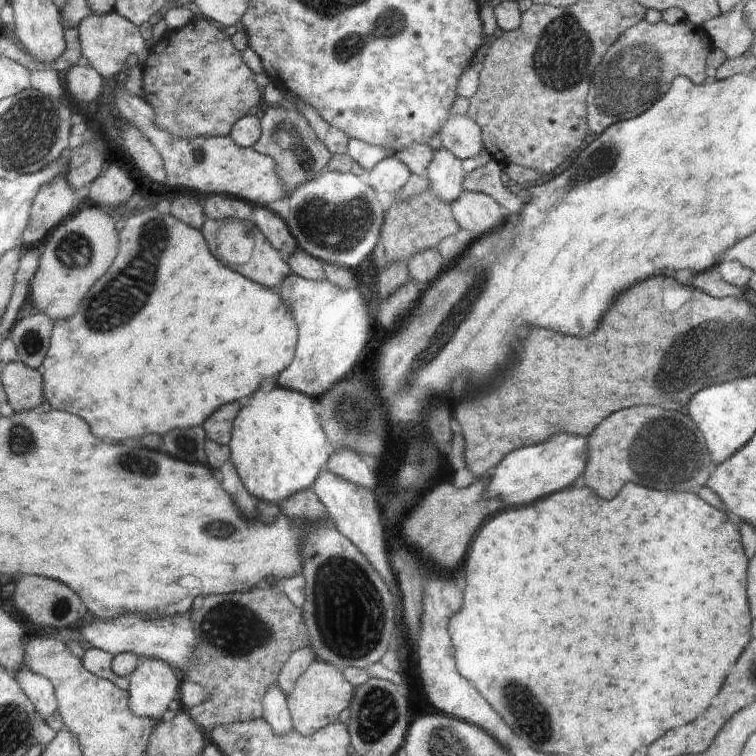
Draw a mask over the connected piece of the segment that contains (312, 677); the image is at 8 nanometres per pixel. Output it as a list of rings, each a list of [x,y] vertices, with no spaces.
[[[315,658],[310,668],[298,678],[294,690],[288,696],[288,712],[294,730],[304,736],[312,736],[324,726],[335,723],[338,720],[338,714],[349,708],[352,696],[354,696],[354,688],[344,677],[342,670],[332,663]]]

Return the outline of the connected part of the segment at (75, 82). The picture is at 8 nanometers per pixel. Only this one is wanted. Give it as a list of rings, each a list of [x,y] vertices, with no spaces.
[[[91,64],[75,66],[67,74],[67,84],[70,95],[78,102],[96,102],[104,92],[103,74]]]

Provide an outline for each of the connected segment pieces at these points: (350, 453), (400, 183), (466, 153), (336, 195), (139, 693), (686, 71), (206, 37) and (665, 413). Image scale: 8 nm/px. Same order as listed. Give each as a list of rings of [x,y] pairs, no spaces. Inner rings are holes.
[[[336,448],[328,458],[328,470],[356,486],[375,490],[377,478],[368,465],[361,460],[359,455],[350,448]]]
[[[392,155],[382,158],[366,176],[372,188],[389,199],[406,184],[410,174],[408,167]]]
[[[454,114],[448,118],[438,136],[444,148],[461,161],[477,156],[483,147],[480,126],[466,114]]]
[[[325,167],[318,178],[308,180],[306,184],[298,186],[291,196],[288,197],[288,218],[285,221],[290,234],[296,239],[298,248],[304,250],[323,262],[330,264],[338,264],[344,268],[356,268],[358,264],[364,262],[364,258],[374,250],[376,242],[378,242],[378,234],[380,228],[383,228],[384,212],[380,210],[380,202],[376,198],[376,192],[366,186],[360,176],[350,172],[340,172],[336,170],[328,170]]]
[[[144,658],[140,668],[130,677],[128,690],[131,694],[131,707],[134,712],[159,722],[171,715],[173,704],[179,699],[180,675],[176,665],[162,658]]]
[[[662,19],[657,23],[639,21],[633,28],[626,30],[619,40],[611,45],[611,48],[603,56],[600,62],[600,70],[596,70],[596,76],[592,78],[590,92],[588,92],[588,128],[594,134],[606,132],[611,125],[620,121],[628,121],[654,106],[668,90],[672,82],[680,76],[690,78],[696,84],[706,80],[706,56],[714,49],[710,36],[702,26],[688,22],[688,19],[678,23],[666,24]]]
[[[207,17],[195,18],[180,30],[167,31],[162,39],[154,44],[144,65],[144,90],[141,97],[148,100],[156,110],[156,124],[172,132],[178,138],[228,137],[235,122],[247,116],[262,94],[254,82],[254,72],[244,64],[240,52],[232,46],[230,38]]]
[[[635,406],[617,410],[589,434],[587,468],[582,478],[585,478],[588,488],[600,490],[600,494],[604,494],[608,500],[612,500],[626,482],[636,482],[658,490],[692,492],[694,488],[705,486],[716,468],[702,433],[696,423],[686,416],[686,411],[664,410],[659,406]]]

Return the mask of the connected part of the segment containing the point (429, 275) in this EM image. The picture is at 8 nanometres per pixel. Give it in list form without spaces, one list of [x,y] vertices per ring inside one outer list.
[[[434,248],[416,252],[407,261],[407,266],[411,280],[418,282],[424,288],[428,287],[428,284],[432,285],[444,270],[443,258]]]

